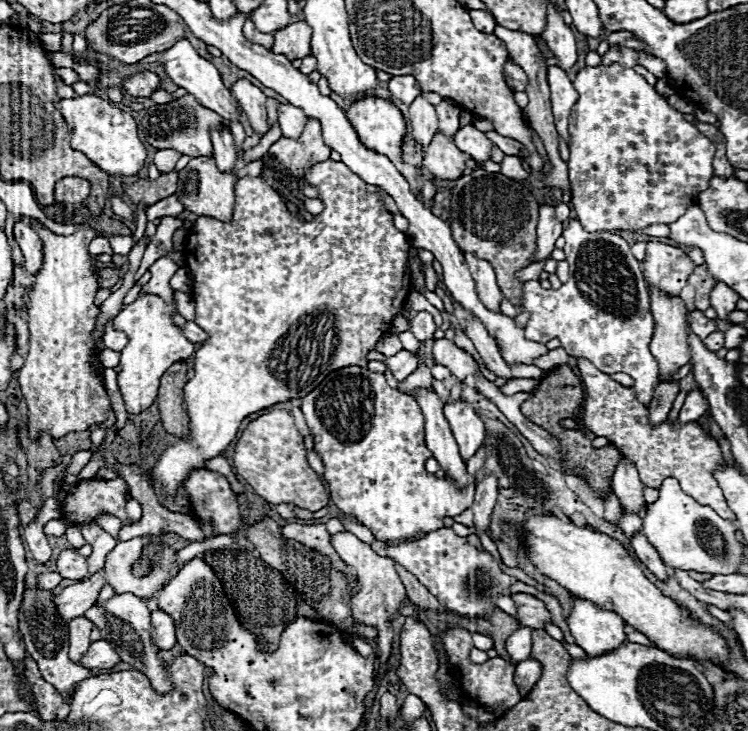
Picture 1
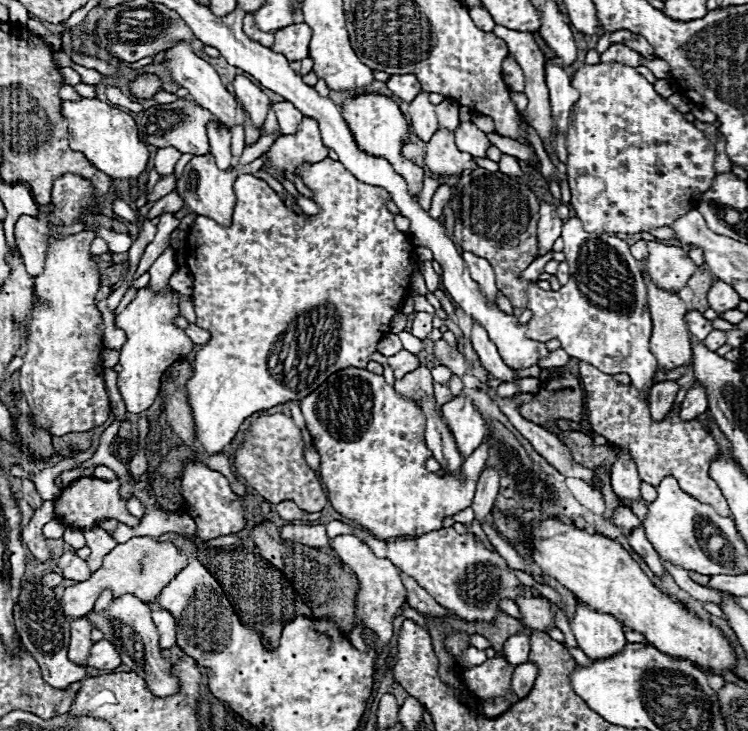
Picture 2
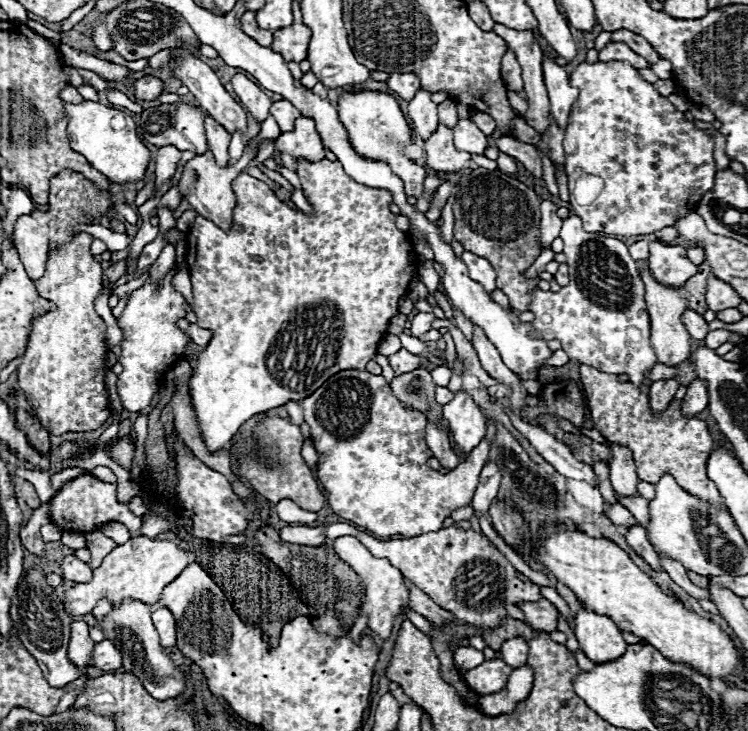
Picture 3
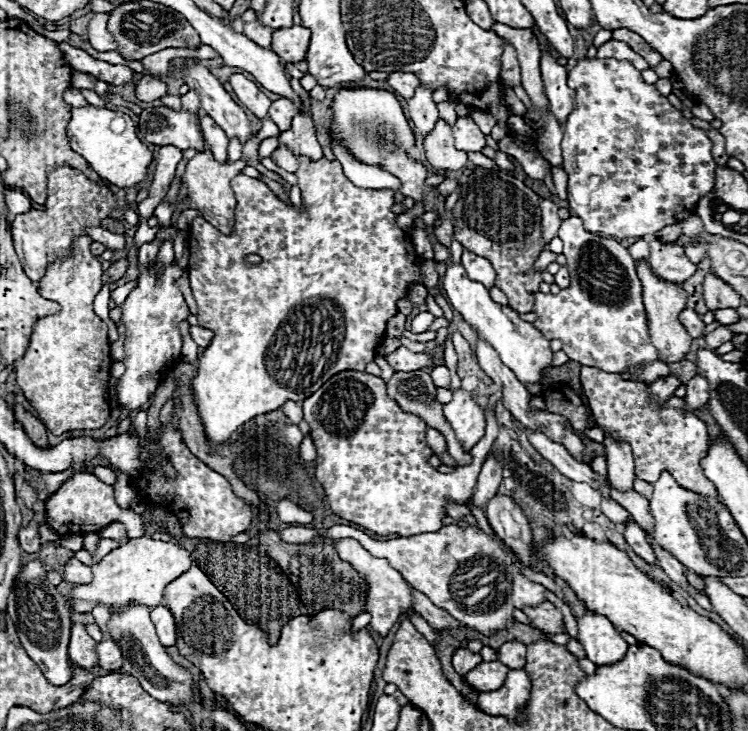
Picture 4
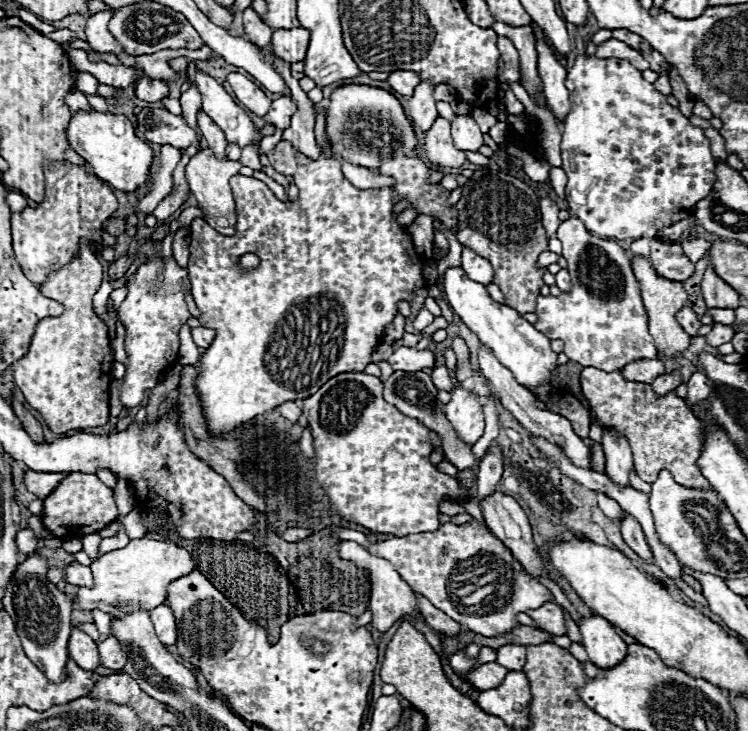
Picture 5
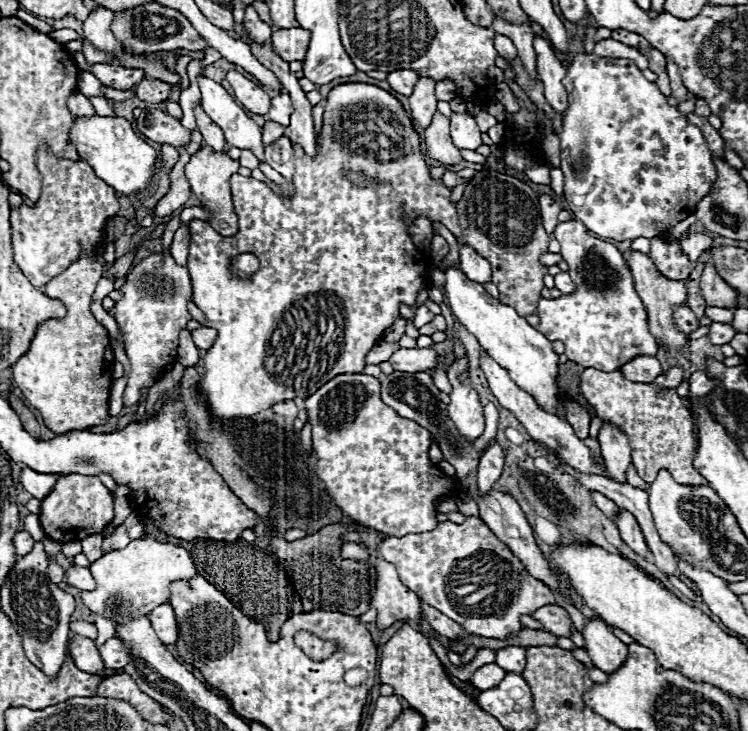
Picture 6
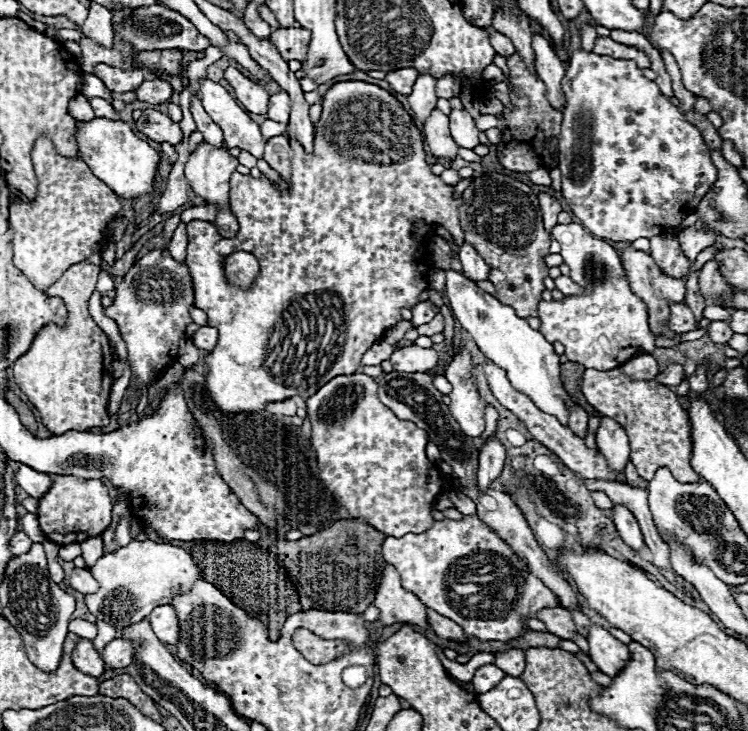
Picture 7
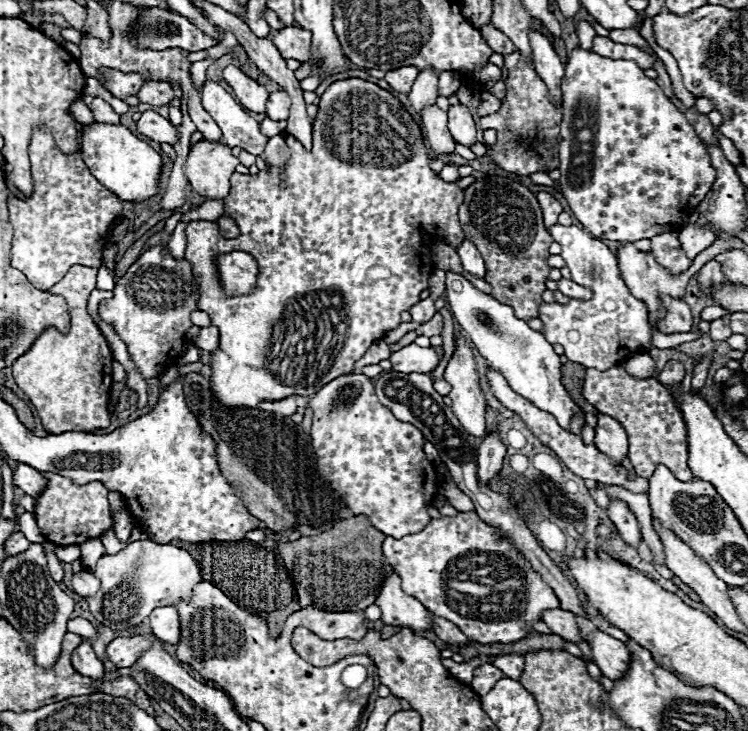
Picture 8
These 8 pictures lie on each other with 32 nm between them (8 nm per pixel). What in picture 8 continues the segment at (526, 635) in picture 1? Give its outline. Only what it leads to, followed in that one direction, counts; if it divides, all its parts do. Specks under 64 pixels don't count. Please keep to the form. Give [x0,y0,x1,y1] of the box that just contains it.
[492,652,524,680]

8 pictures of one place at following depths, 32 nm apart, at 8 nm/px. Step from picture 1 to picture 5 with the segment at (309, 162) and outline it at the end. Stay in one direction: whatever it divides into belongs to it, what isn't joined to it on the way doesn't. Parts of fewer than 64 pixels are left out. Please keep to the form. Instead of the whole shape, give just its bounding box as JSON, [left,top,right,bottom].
[276,58,322,160]

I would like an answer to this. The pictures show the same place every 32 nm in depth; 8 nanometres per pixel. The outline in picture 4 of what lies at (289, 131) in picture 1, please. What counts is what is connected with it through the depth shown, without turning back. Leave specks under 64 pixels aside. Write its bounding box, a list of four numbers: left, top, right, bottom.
[268,98,300,132]

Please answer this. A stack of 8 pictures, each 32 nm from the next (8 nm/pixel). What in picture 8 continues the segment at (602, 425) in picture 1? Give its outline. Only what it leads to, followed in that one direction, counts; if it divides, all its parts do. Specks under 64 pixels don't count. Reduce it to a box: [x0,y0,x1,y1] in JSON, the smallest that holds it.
[582,366,696,482]

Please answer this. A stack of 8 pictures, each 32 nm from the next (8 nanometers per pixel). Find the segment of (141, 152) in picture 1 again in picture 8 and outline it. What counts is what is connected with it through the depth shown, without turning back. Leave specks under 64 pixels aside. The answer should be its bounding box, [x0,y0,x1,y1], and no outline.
[78,122,162,200]

